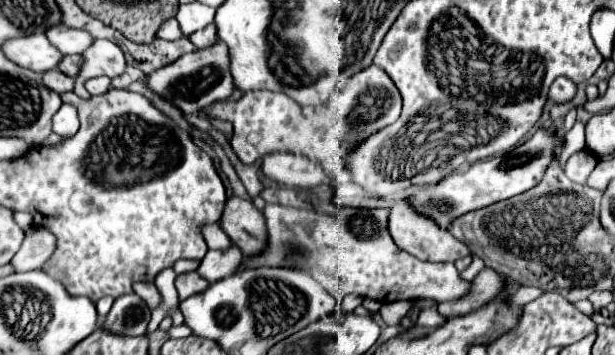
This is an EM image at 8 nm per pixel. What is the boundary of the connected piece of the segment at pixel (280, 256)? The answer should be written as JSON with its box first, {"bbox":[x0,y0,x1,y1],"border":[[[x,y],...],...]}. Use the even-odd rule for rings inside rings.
{"bbox":[240,202,472,304],"border":[[[266,202],[264,218],[268,228],[266,248],[256,254],[244,258],[240,270],[244,268],[310,268],[310,278],[316,280],[324,290],[330,292],[337,304],[350,294],[358,294],[364,298],[374,298],[380,302],[396,302],[396,300],[420,300],[430,298],[438,302],[458,300],[470,292],[472,282],[460,278],[456,266],[452,262],[422,262],[412,254],[396,248],[388,232],[388,208],[354,208],[352,210],[352,238],[342,242],[344,226],[336,216],[320,214],[314,210],[302,210],[294,206],[282,206]],[[315,270],[322,270],[334,277],[315,277]]]}

